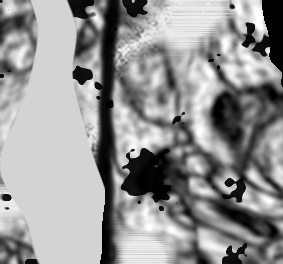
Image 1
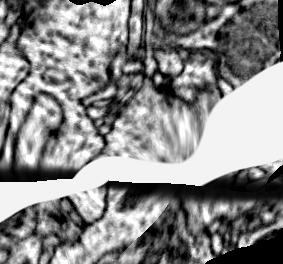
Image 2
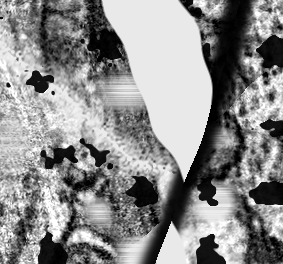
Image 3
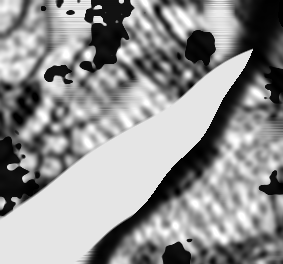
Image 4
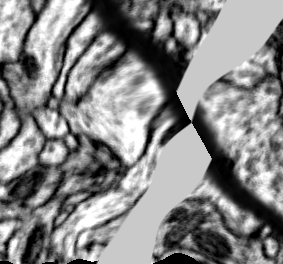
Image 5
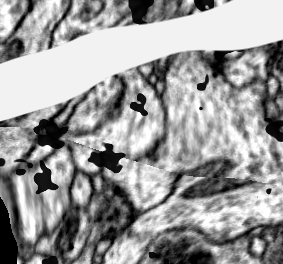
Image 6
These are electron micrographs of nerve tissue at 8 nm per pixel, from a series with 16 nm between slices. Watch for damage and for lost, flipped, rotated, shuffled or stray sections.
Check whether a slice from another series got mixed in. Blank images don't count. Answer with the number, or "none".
3

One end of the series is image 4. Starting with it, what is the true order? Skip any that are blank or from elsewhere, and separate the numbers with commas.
4, 1, 6, 5, 2

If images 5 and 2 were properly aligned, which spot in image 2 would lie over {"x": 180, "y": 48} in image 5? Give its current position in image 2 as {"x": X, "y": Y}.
{"x": 166, "y": 80}

